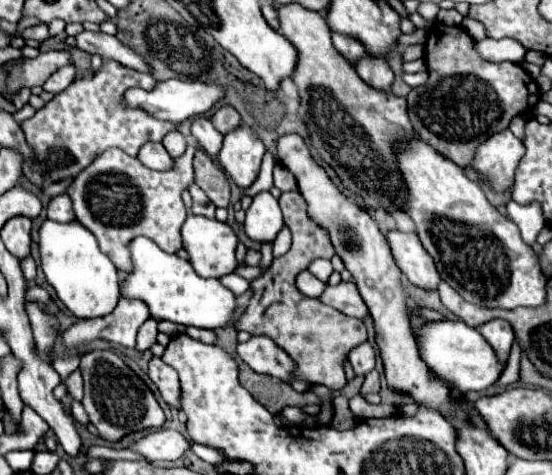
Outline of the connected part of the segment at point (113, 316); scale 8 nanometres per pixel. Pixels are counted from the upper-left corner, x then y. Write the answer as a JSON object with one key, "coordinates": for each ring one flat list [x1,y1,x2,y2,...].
{"coordinates":[[121,298,111,314,103,318,79,320,65,332,63,340,68,348,77,348,80,344,92,342,97,338,135,348,137,330,149,316,151,314,145,302]]}

